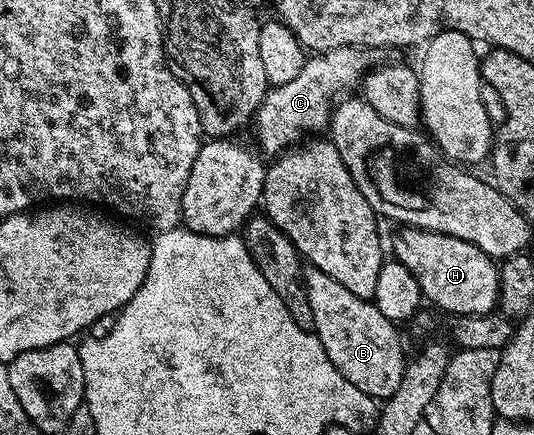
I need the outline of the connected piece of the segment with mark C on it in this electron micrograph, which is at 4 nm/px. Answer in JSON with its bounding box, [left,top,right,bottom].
[257,47,376,147]

